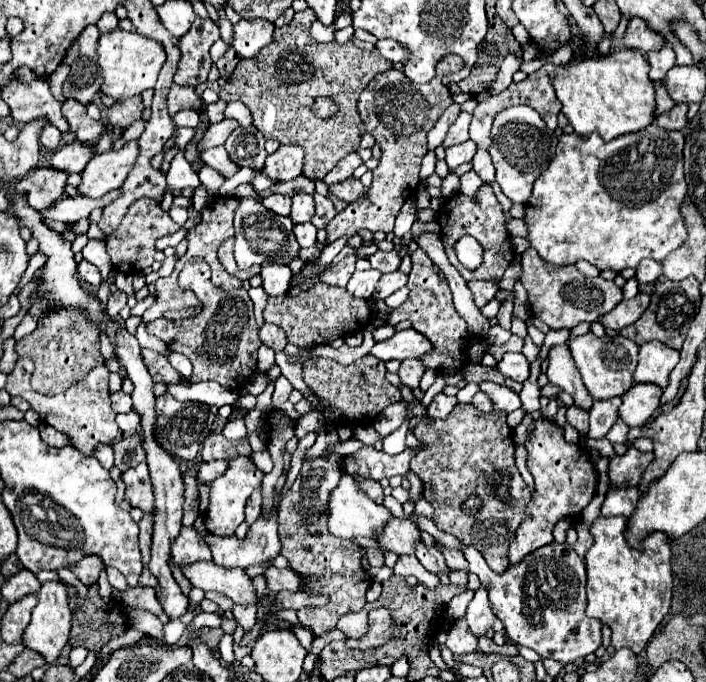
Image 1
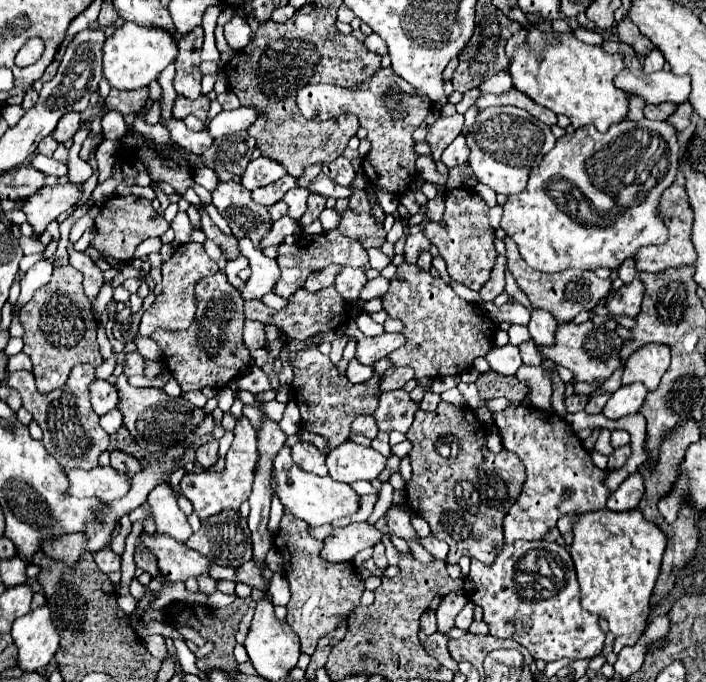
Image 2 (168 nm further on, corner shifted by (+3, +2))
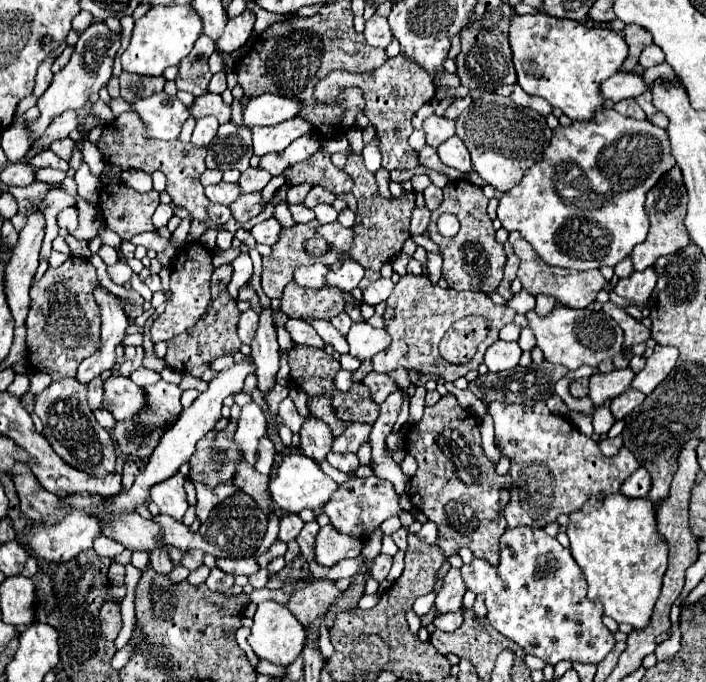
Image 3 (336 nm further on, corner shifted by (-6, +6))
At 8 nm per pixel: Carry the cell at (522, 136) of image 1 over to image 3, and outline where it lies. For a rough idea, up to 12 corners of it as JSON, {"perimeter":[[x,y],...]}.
{"perimeter":[[486,92],[456,118],[474,172],[508,192],[544,154],[538,112]]}

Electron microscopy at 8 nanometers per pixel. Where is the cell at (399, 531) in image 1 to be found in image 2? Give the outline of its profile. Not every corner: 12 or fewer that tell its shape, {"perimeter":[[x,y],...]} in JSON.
{"perimeter":[[369,522],[335,528],[321,554],[351,562],[357,552],[391,538]]}

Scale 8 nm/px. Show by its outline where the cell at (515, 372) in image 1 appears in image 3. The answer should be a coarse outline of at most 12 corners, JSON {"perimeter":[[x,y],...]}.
{"perimeter":[[498,340],[484,352],[488,372],[514,368],[518,342]]}

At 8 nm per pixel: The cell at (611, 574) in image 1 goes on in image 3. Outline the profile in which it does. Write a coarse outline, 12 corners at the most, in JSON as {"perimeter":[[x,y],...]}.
{"perimeter":[[616,492],[568,518],[588,600],[644,628],[668,546],[648,498]]}

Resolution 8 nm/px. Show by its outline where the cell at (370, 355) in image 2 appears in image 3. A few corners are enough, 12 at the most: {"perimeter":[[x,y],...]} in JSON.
{"perimeter":[[368,322],[346,334],[350,356],[366,360],[386,350],[390,336]]}

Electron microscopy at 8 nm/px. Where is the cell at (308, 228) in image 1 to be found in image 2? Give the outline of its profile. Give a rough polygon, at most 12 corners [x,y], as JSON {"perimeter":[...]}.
{"perimeter":[[289,216],[273,222],[271,232],[261,246],[283,242],[285,236],[295,234],[299,222]]}

